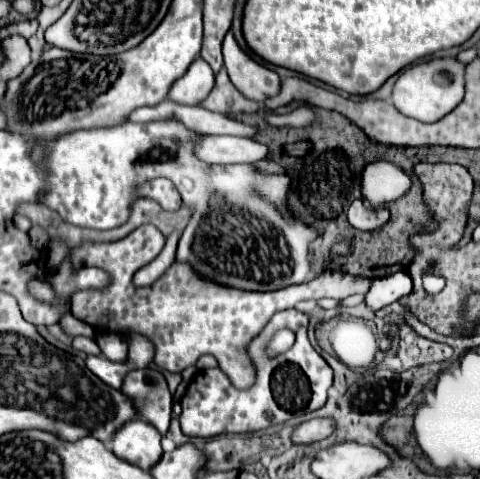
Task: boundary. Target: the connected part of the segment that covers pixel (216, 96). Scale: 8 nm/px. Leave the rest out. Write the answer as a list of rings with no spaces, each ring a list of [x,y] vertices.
[[[222,69],[216,75],[216,87],[206,97],[206,101],[202,101],[200,105],[206,107],[208,111],[226,113],[226,115],[234,115],[234,113],[256,113],[256,111],[260,111],[260,103],[244,99],[244,95],[230,83],[230,79],[226,75],[226,69]]]

